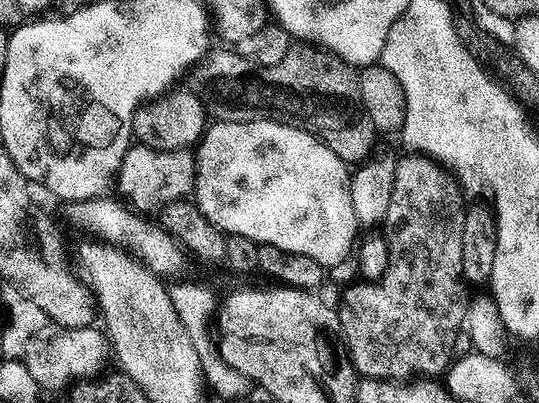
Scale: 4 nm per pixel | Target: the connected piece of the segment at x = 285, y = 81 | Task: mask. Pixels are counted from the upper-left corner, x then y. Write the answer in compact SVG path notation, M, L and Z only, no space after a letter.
M300 44L293 48L286 60L277 66L254 66L237 54L235 49L213 49L191 71L190 89L197 94L208 108L213 119L222 122L253 122L254 120L274 120L285 122L294 128L302 128L322 140L343 160L349 164L360 164L373 153L378 131L363 106L362 92L359 91L358 74L347 62L336 54L331 54L315 44Z

